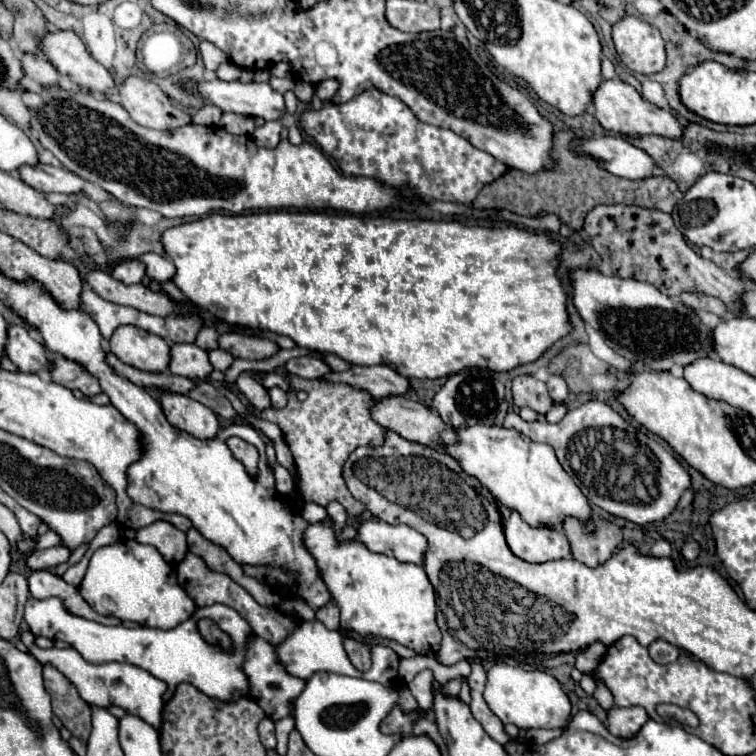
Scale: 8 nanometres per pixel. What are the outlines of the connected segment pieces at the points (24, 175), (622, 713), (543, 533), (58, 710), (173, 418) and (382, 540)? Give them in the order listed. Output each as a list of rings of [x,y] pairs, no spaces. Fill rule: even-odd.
[[[35,164],[35,166],[21,166],[17,168],[17,176],[35,190],[45,194],[59,192],[59,194],[75,194],[83,190],[83,178],[71,174],[65,168],[55,168],[51,164]]]
[[[613,706],[609,710],[609,732],[619,738],[633,738],[647,720],[649,716],[641,706],[631,708]]]
[[[513,510],[505,522],[505,536],[511,552],[527,562],[547,562],[571,556],[563,528],[529,526],[517,510]]]
[[[51,664],[43,666],[45,690],[51,694],[55,716],[75,738],[87,740],[91,732],[91,706],[79,696],[77,688]]]
[[[161,392],[159,396],[161,408],[165,418],[179,430],[185,430],[187,434],[195,438],[213,438],[219,430],[219,420],[213,410],[199,404],[197,400],[175,394],[175,392]]]
[[[381,520],[361,522],[355,540],[365,544],[371,552],[413,564],[423,564],[423,554],[427,550],[427,538],[423,538],[423,534],[419,534],[417,530],[405,524],[391,526]]]

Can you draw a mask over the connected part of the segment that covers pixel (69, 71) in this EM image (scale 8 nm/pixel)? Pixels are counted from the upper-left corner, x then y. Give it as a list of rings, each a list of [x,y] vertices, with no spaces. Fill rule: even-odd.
[[[47,30],[45,36],[39,38],[39,50],[59,70],[59,74],[83,88],[101,94],[105,88],[113,86],[109,70],[95,62],[81,38],[71,30]]]

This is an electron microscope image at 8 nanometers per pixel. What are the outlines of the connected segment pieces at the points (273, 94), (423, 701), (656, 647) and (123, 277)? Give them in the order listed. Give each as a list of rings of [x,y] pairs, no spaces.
[[[185,82],[185,88],[199,92],[205,100],[219,106],[223,112],[235,112],[243,116],[261,116],[263,120],[281,120],[285,112],[283,94],[273,90],[267,82],[243,84],[235,82],[201,82],[191,84]]]
[[[423,670],[419,672],[409,684],[409,692],[415,696],[415,700],[419,702],[421,710],[431,710],[433,702],[431,702],[431,686],[433,686],[433,672],[431,670]]]
[[[655,640],[649,646],[649,654],[657,664],[671,664],[679,658],[679,650],[673,644],[665,642],[665,640]]]
[[[129,260],[129,262],[121,262],[113,268],[111,276],[115,280],[121,280],[123,284],[139,284],[141,278],[145,276],[145,264],[139,260]]]

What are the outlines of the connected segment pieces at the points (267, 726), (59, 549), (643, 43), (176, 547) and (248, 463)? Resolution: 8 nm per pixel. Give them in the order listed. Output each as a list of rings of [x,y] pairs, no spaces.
[[[263,718],[259,722],[259,738],[261,738],[261,742],[267,750],[275,748],[275,744],[277,744],[277,740],[275,740],[275,722],[271,718]]]
[[[55,546],[55,548],[47,548],[47,550],[31,550],[25,564],[31,570],[49,570],[49,568],[65,562],[69,558],[69,552],[71,550],[67,550],[65,546]]]
[[[625,16],[613,24],[613,42],[621,62],[639,74],[655,74],[665,68],[665,42],[655,26]]]
[[[157,520],[145,528],[136,531],[127,529],[125,532],[126,539],[135,539],[143,544],[151,544],[159,550],[159,554],[163,554],[163,558],[167,562],[181,562],[187,554],[187,540],[185,540],[185,532],[177,530],[173,524],[165,522],[165,520]]]
[[[231,436],[227,438],[227,446],[231,450],[231,454],[245,466],[247,474],[251,478],[257,478],[257,460],[259,460],[259,452],[253,444],[237,438],[237,436]]]

